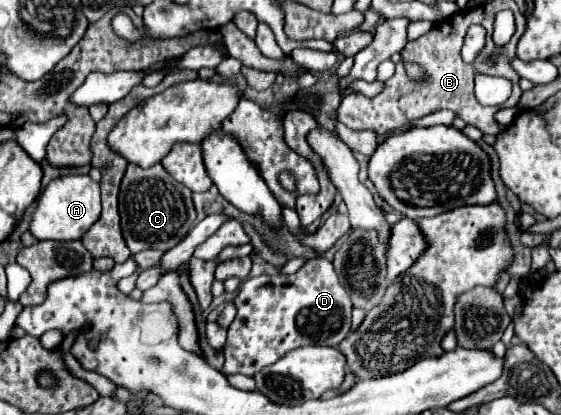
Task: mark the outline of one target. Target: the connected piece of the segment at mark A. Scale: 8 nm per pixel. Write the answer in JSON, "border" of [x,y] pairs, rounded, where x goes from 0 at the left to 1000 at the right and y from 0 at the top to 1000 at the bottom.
{"border":[[[119,419],[91,434],[70,472],[52,554],[66,578],[141,578],[180,520],[176,443],[159,424]]]}

